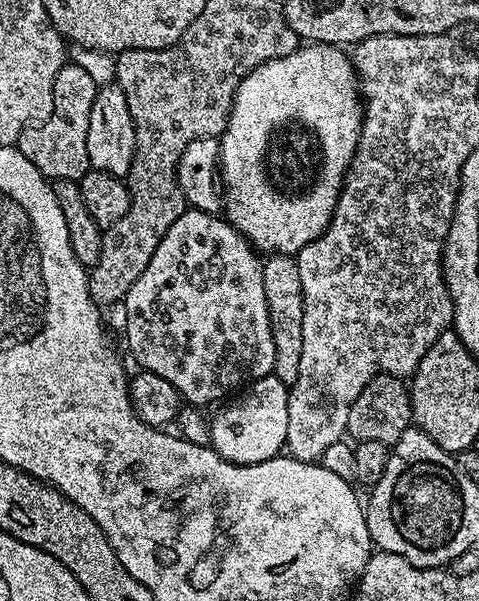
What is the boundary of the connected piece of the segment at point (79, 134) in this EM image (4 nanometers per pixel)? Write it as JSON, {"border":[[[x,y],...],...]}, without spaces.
{"border":[[[72,62],[63,64],[54,83],[54,105],[52,114],[43,124],[25,128],[20,134],[16,147],[36,170],[47,180],[77,180],[85,178],[91,171],[88,162],[88,118],[92,118],[92,102],[96,102],[99,84]]]}

